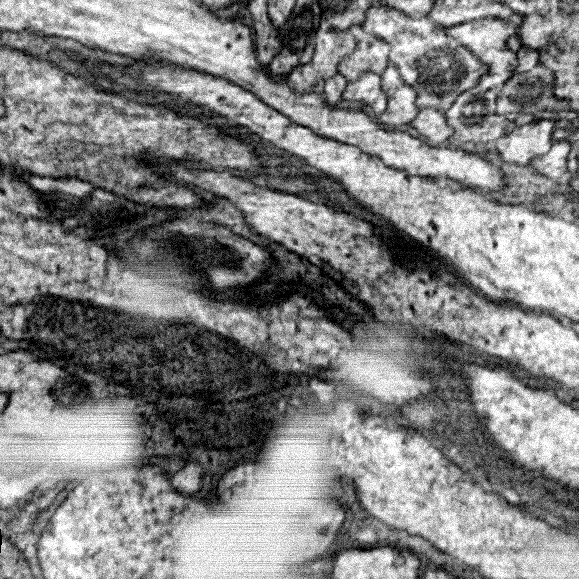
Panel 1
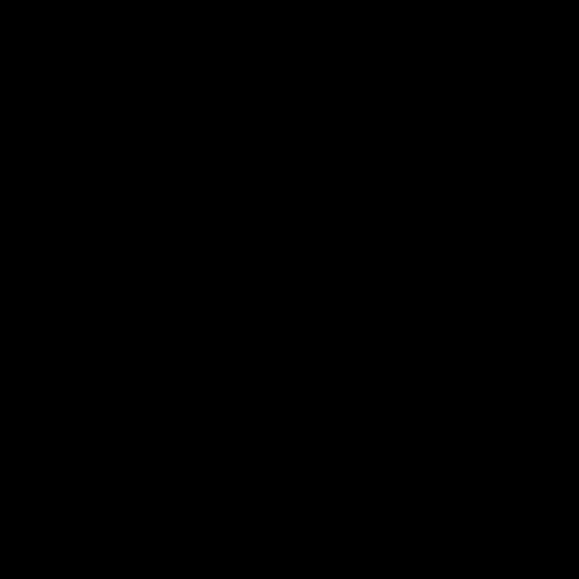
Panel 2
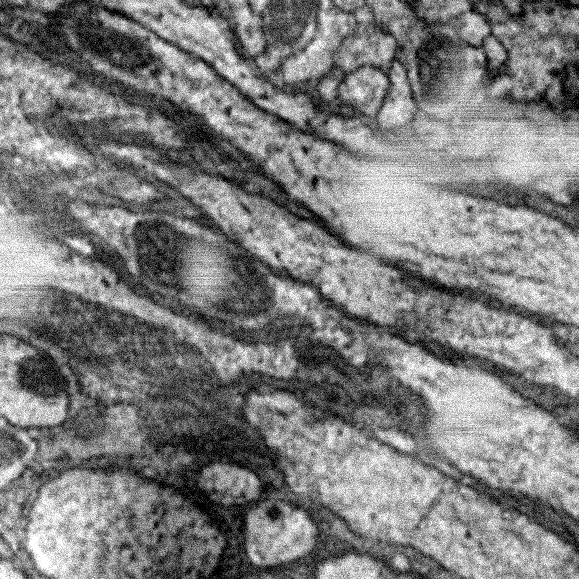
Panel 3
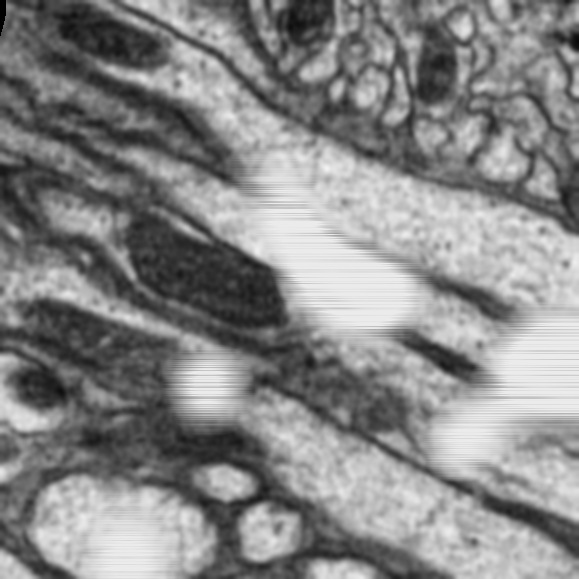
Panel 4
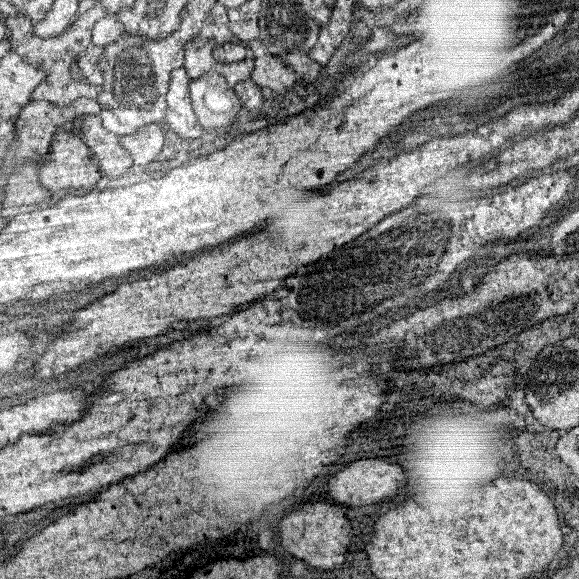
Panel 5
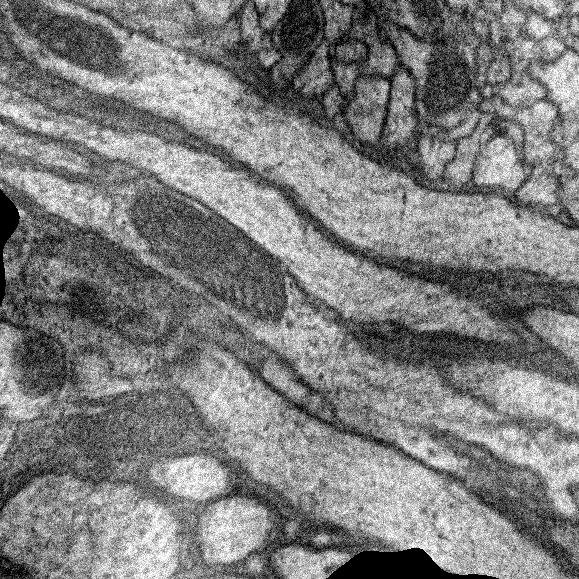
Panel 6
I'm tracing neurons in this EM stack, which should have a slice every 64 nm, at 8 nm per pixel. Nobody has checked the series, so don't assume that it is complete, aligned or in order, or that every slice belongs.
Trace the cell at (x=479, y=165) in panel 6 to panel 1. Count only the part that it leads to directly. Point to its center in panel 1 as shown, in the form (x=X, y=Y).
(x=529, y=139)

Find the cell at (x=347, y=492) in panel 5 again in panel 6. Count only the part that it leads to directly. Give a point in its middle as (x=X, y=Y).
(x=189, y=477)

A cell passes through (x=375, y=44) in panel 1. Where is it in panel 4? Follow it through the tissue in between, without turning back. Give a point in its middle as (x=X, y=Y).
(x=381, y=48)

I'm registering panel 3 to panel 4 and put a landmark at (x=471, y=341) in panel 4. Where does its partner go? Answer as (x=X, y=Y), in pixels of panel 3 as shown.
(x=474, y=332)

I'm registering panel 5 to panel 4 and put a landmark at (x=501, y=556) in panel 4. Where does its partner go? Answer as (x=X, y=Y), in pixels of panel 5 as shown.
(x=85, y=548)

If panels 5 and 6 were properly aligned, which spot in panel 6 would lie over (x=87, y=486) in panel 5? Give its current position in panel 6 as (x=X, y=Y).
(x=487, y=485)

